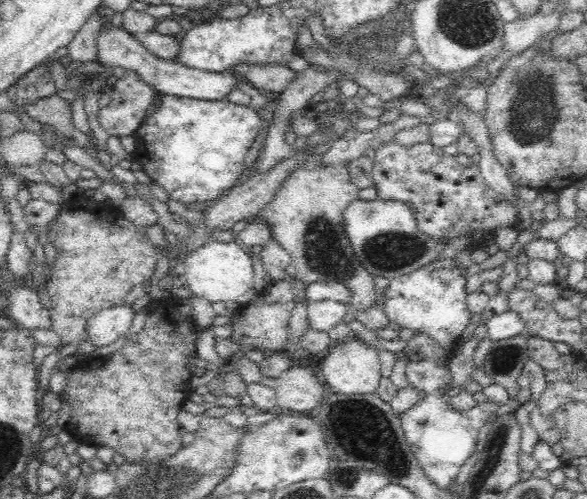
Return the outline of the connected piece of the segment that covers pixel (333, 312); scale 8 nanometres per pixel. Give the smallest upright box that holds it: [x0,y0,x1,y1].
[308,300,349,334]

